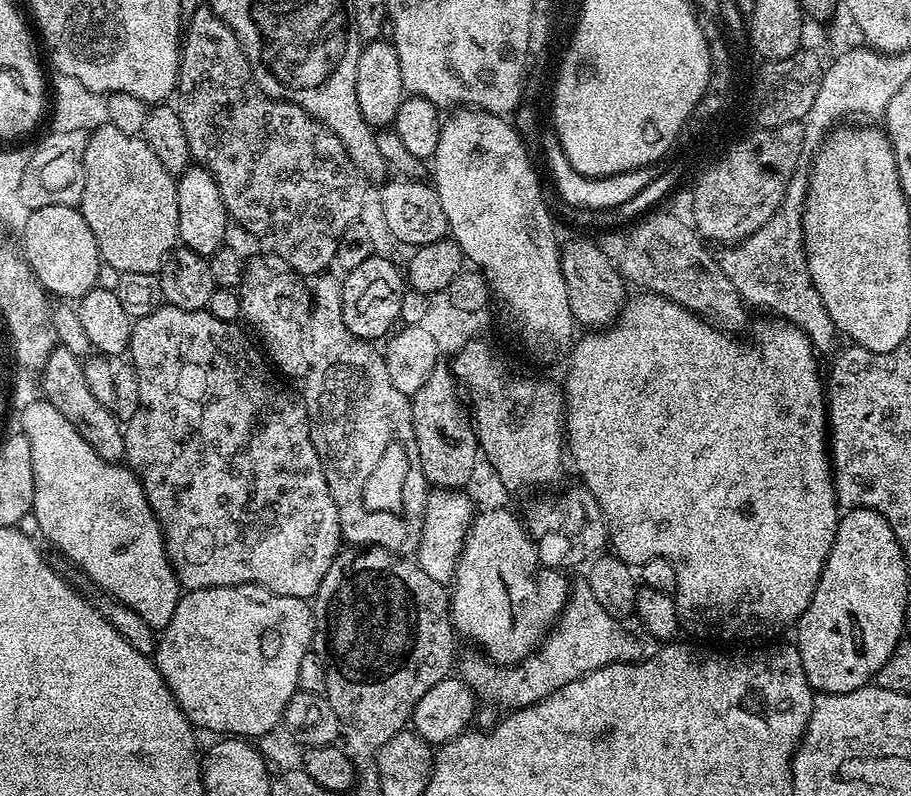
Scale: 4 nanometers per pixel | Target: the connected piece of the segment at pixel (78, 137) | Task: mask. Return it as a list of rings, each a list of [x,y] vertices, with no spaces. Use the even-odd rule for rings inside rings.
[[[86,129],[67,131],[66,133],[56,133],[49,131],[48,137],[35,146],[34,151],[29,158],[27,173],[23,175],[23,183],[20,190],[21,201],[33,208],[41,208],[42,206],[54,206],[61,204],[62,206],[77,207],[82,198],[82,194],[86,190],[86,166],[84,165],[84,155],[86,154],[86,142],[88,141],[90,132]]]

